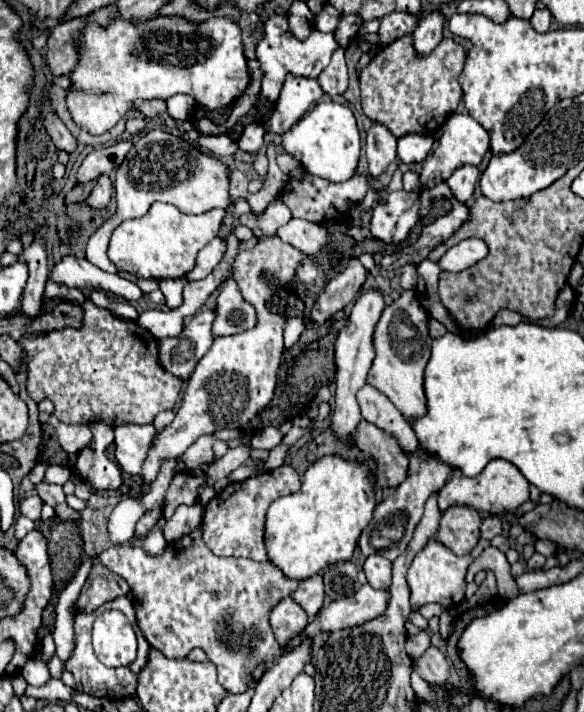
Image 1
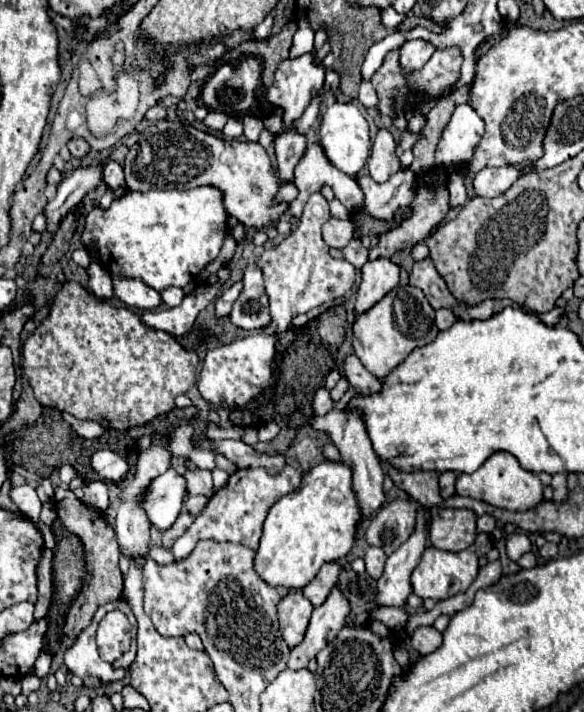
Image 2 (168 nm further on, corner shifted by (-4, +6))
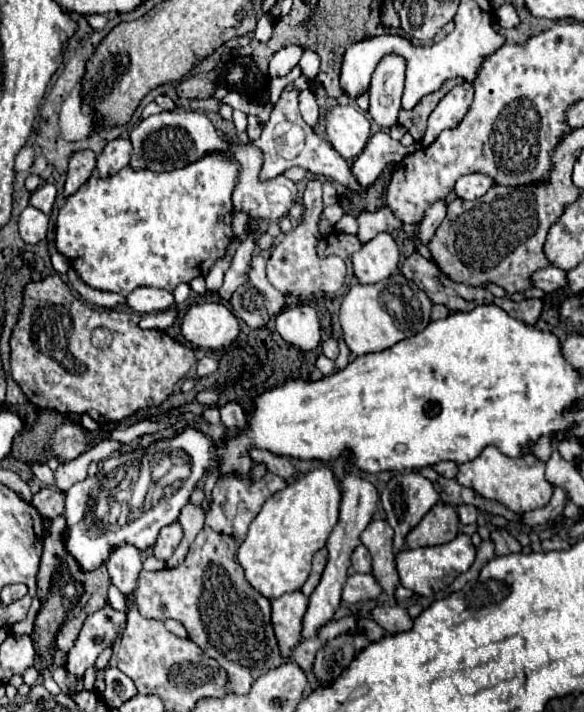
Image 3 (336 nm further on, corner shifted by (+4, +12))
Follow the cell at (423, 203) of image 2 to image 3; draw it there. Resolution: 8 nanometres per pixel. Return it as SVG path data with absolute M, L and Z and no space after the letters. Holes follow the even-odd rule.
M381 208L377 212L361 212L357 222L359 222L357 238L361 240L361 244L367 244L381 232L391 234L391 232L403 228L403 222L389 208Z

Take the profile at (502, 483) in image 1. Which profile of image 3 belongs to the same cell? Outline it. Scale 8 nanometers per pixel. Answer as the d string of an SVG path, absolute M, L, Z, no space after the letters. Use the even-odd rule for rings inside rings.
M487 446L475 460L459 466L457 482L467 488L473 488L487 500L501 502L503 506L507 506L517 514L525 514L529 510L545 506L553 494L551 484L545 480L545 464L539 462L531 450L525 452L525 456L513 460L505 456L499 448Z

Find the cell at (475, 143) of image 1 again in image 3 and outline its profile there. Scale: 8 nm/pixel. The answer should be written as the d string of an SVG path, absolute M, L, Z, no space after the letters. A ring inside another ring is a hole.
M469 82L455 86L431 112L429 122L427 122L427 132L421 140L421 146L423 148L431 146L443 130L451 130L451 128L459 126L459 122L469 112L471 102L473 102L473 86Z

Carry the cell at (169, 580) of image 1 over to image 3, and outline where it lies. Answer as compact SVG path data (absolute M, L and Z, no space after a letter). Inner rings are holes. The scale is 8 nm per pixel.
M203 526L203 530L193 540L183 564L177 568L163 568L157 572L141 570L135 602L139 614L151 620L167 620L173 618L187 628L189 640L193 640L207 656L215 658L221 668L227 672L227 692L229 694L247 694L251 684L271 668L277 668L283 662L279 652L273 628L271 628L271 602L263 594L259 594L247 580L243 568L237 564L237 548L239 544L227 536Z

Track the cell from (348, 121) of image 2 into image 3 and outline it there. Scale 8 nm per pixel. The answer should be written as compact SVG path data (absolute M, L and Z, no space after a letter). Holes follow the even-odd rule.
M351 104L333 106L325 114L325 120L325 132L331 148L345 160L359 156L371 136L369 120Z

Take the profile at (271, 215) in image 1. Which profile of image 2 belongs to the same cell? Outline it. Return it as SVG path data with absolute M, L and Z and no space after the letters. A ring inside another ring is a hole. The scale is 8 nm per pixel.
M285 182L281 184L279 188L279 200L285 200L285 202L293 202L297 198L297 188L293 182Z

